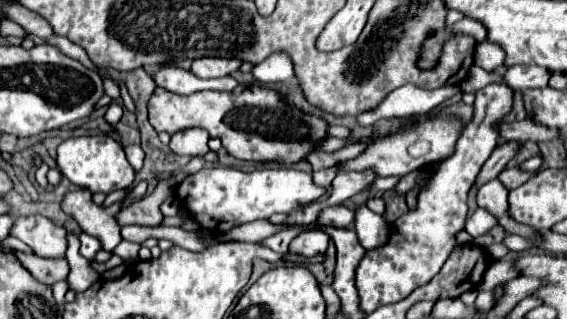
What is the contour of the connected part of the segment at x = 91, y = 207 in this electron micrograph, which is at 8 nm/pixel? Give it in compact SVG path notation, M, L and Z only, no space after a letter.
M81 189L81 191L65 193L61 201L61 209L63 213L71 215L85 233L97 237L103 243L105 251L113 251L121 243L123 239L121 225L115 217L119 213L117 205L109 205L109 207L95 205L91 193Z

